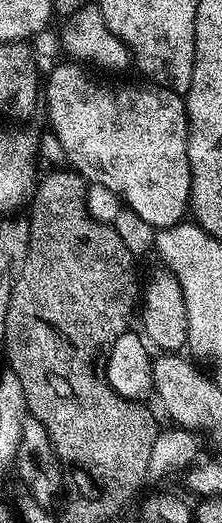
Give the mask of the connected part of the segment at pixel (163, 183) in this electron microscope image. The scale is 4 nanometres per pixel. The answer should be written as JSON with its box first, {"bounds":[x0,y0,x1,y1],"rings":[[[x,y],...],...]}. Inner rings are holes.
{"bounds":[45,61,190,229],"rings":[[[63,61],[56,65],[45,79],[45,99],[47,95],[47,119],[51,122],[51,127],[55,130],[55,139],[59,142],[61,150],[67,154],[67,159],[72,168],[83,176],[84,180],[91,183],[100,183],[113,193],[117,193],[124,204],[131,206],[131,211],[143,223],[148,223],[151,229],[162,229],[173,227],[184,218],[183,214],[188,214],[190,198],[190,167],[187,157],[187,104],[184,96],[177,91],[170,91],[167,87],[158,85],[146,85],[138,87],[135,83],[102,83],[99,79],[94,79],[90,75],[86,66],[74,61]]]}

